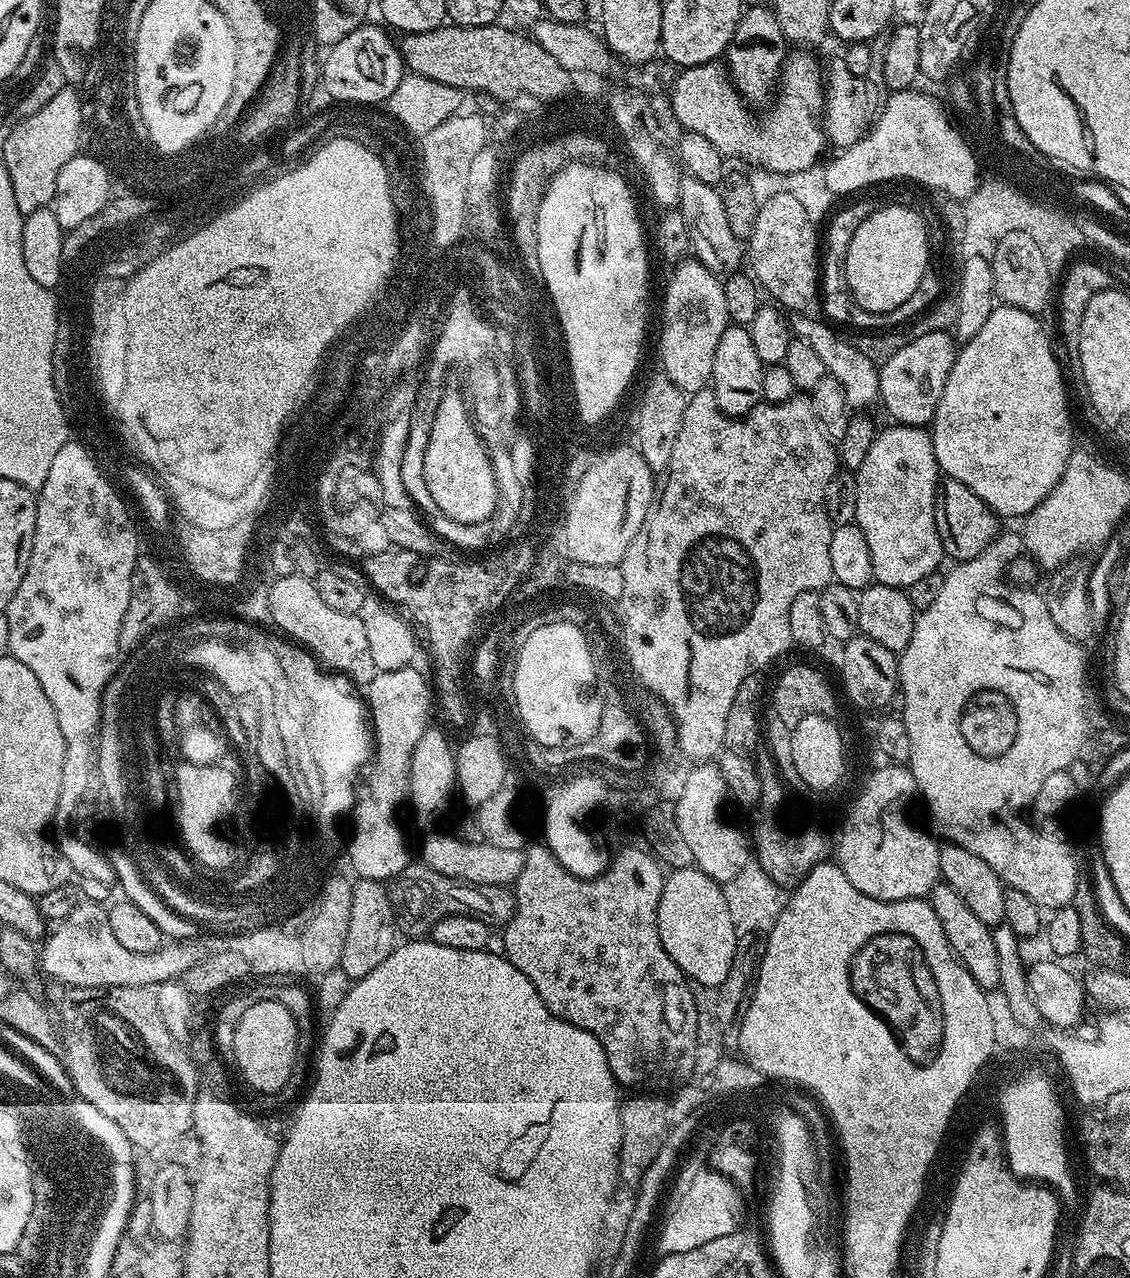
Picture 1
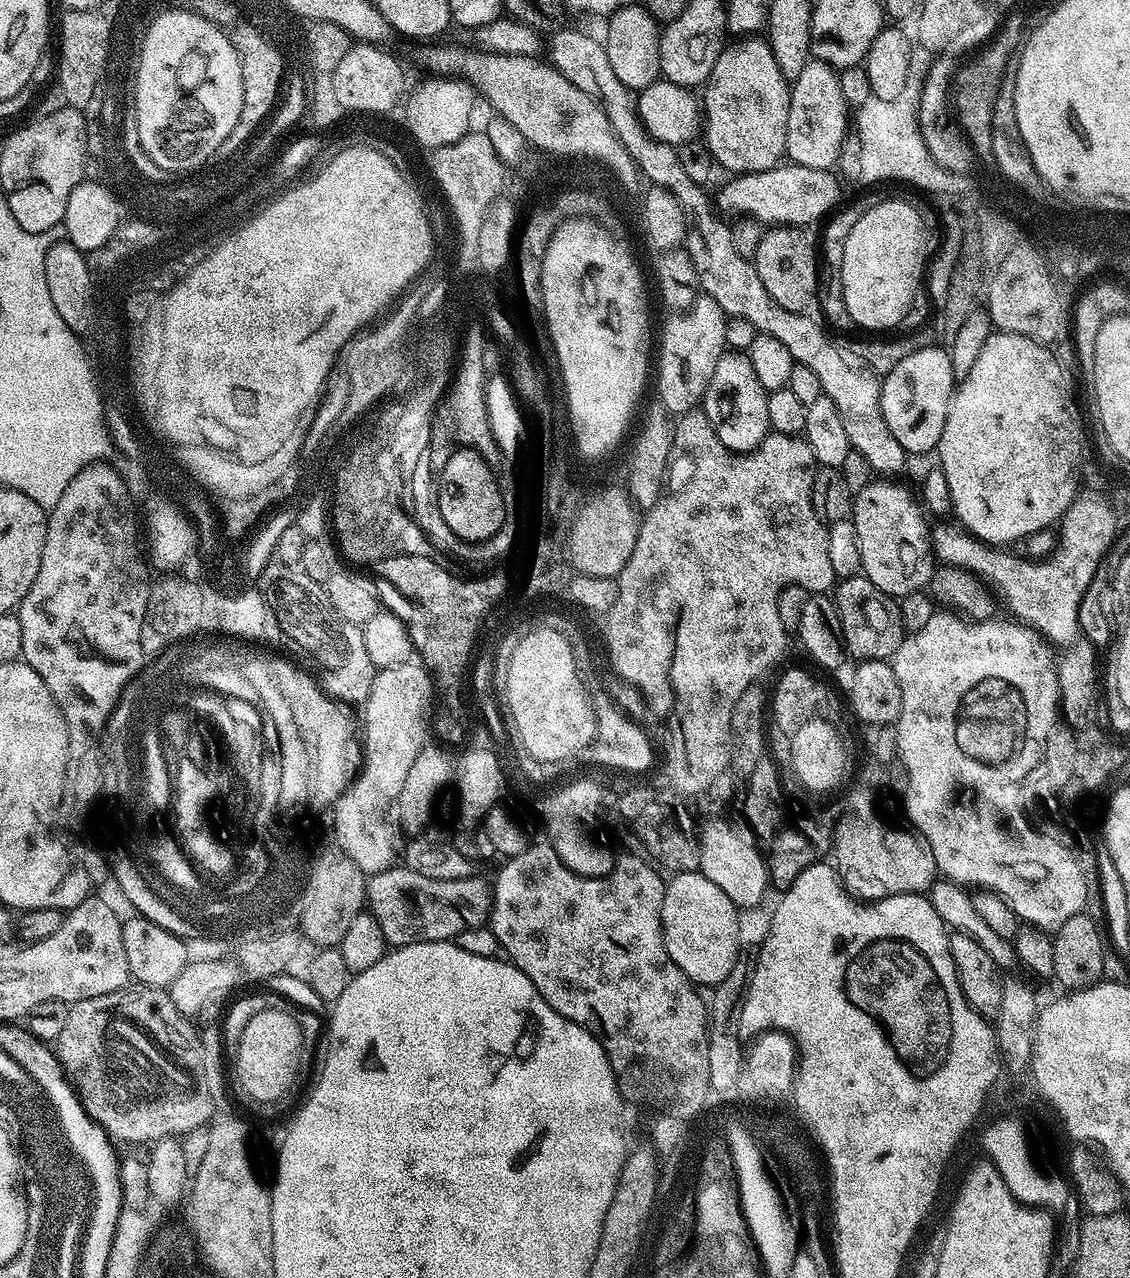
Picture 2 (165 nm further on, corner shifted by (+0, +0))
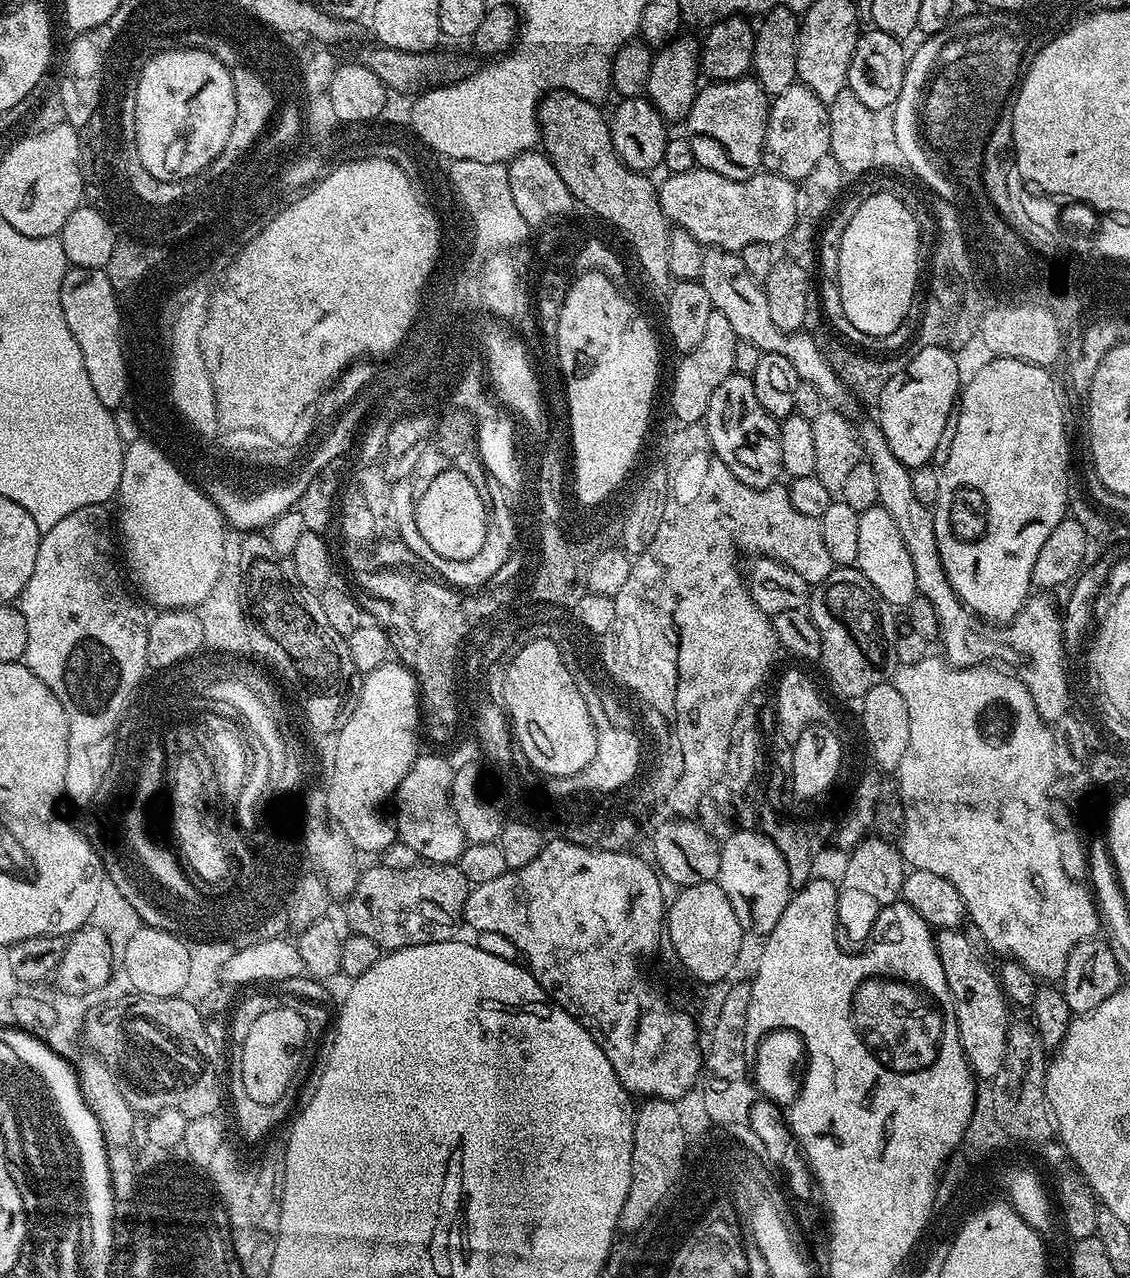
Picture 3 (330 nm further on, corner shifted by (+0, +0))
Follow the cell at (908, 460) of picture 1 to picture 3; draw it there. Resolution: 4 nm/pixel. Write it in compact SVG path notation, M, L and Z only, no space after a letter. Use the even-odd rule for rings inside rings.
M879 506L860 513L858 518L858 558L855 567L859 568L870 582L874 582L876 589L886 598L886 602L893 606L906 606L916 595L916 575L914 562L910 562L910 550L906 550L906 542L894 526L894 518L886 509Z

